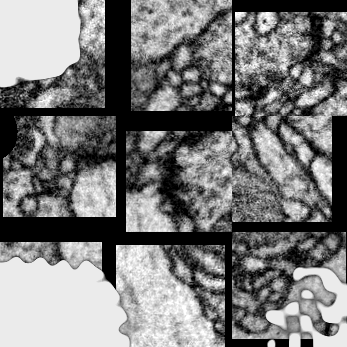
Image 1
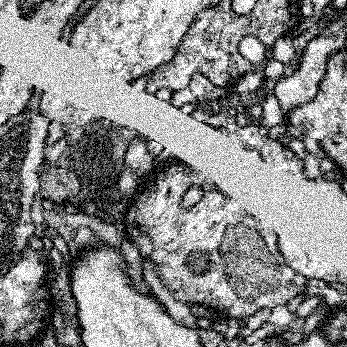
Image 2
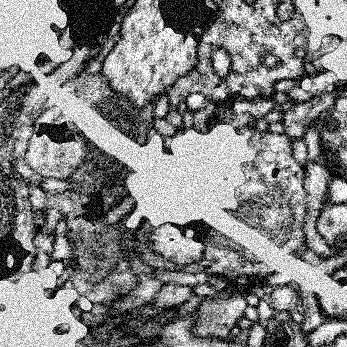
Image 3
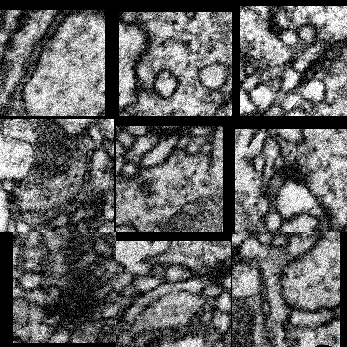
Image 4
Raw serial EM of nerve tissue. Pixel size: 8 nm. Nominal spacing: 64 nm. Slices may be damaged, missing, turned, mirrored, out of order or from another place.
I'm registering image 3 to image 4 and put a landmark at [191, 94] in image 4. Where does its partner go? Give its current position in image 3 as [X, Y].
[247, 73]

